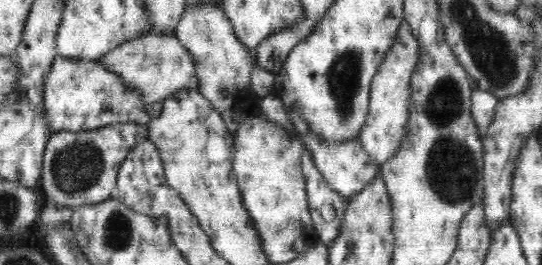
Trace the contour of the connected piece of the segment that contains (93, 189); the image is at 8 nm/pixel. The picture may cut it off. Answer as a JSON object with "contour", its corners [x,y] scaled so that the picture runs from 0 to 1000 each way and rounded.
{"contour":[[[245,460],[212,464],[207,472],[183,479],[181,487],[175,491],[159,491],[159,494],[142,494],[142,498],[109,494],[94,506],[92,517],[89,521],[81,566],[81,600],[77,611],[77,660],[76,660],[76,694],[79,702],[83,740],[87,743],[87,758],[90,758],[94,770],[100,770],[101,781],[109,789],[114,781],[127,781],[133,792],[137,792],[138,785],[151,774],[172,774],[205,747],[205,725],[208,725],[208,717],[212,717],[212,706],[216,702],[216,657],[218,642],[223,634],[223,615],[231,604],[231,596],[234,596],[234,581],[238,581],[238,570],[245,558],[245,551],[249,551],[255,532],[264,536],[264,528],[268,525],[271,525],[271,479],[268,479],[268,472],[256,472]]]}

